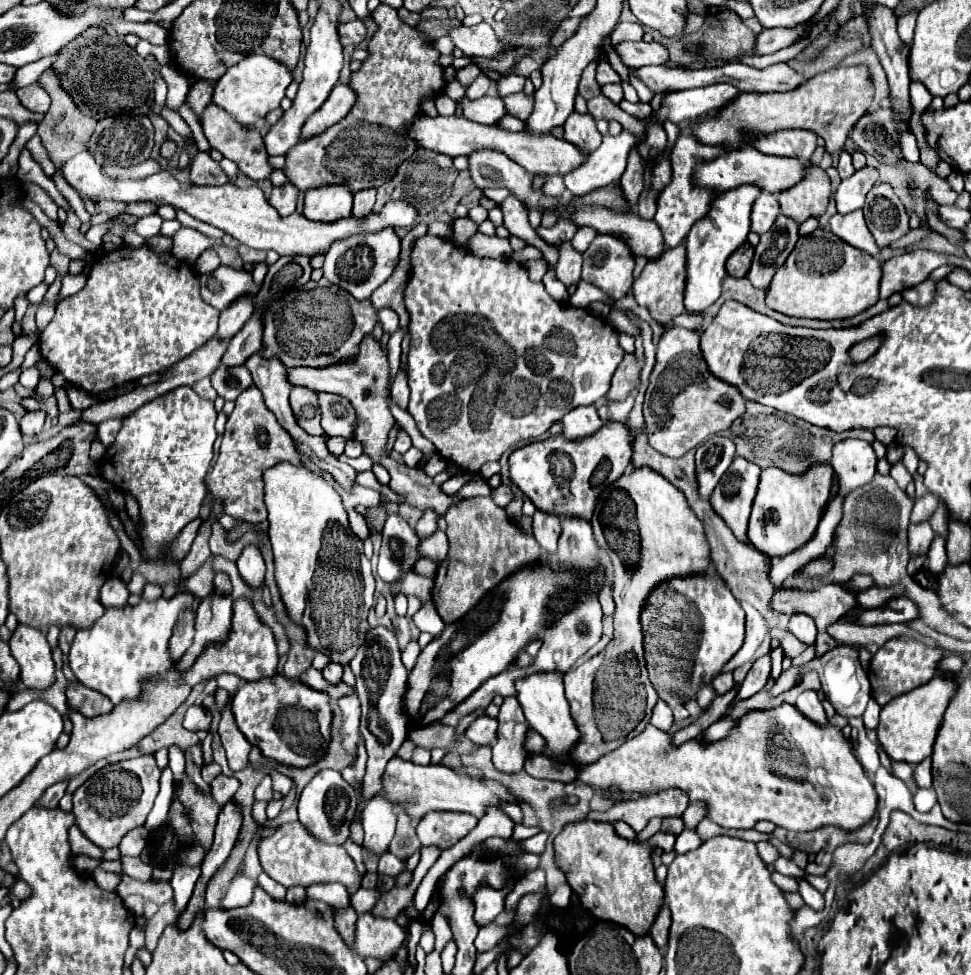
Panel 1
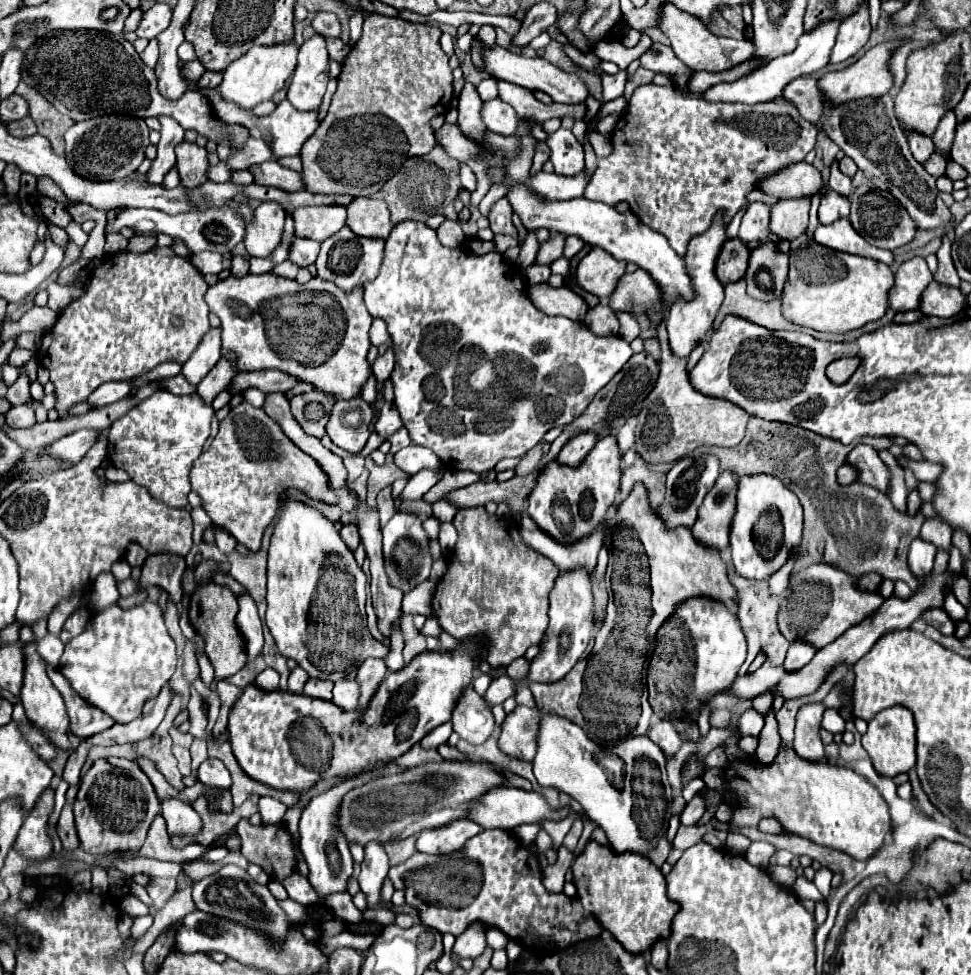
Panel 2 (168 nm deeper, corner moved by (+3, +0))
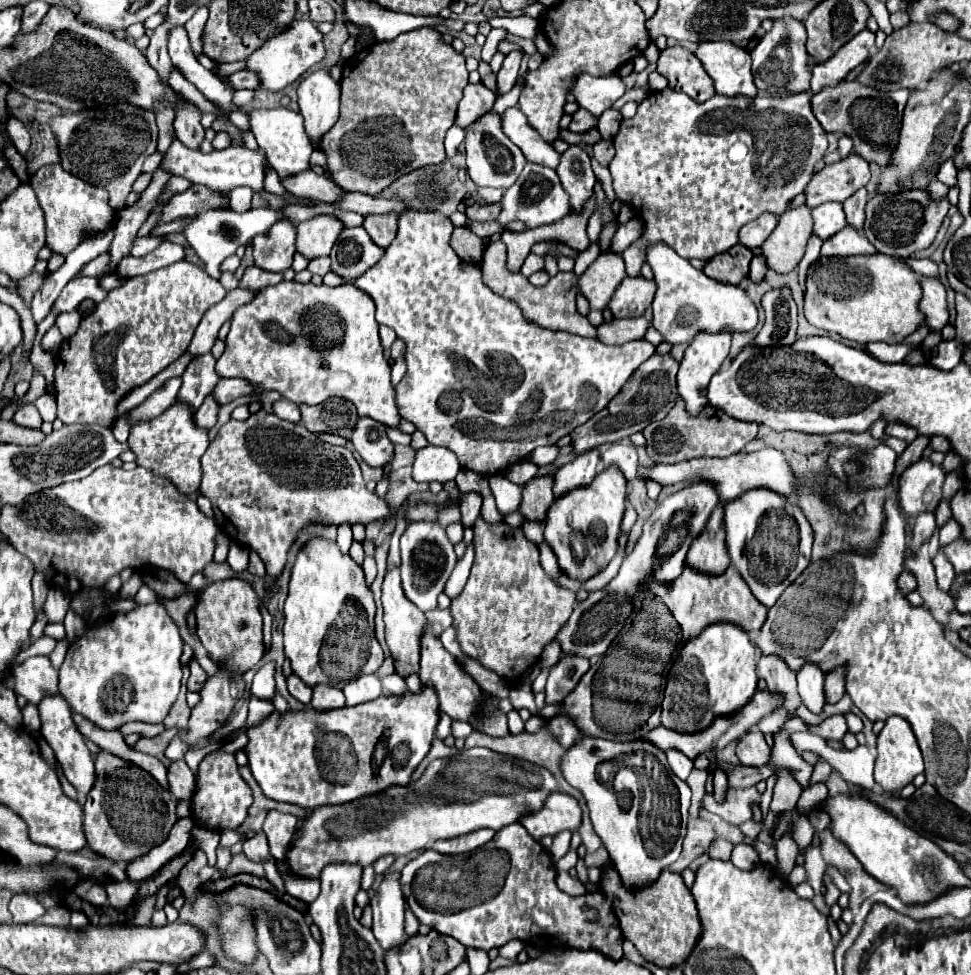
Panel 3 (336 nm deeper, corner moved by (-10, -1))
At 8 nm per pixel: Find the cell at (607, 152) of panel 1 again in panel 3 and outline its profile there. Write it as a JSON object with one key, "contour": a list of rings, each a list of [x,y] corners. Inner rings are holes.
{"contour":[[[530,162],[520,172],[518,180],[504,192],[504,198],[500,200],[500,206],[502,206],[502,212],[498,216],[498,222],[500,222],[500,218],[506,224],[514,222],[514,220],[520,220],[520,222],[526,224],[526,228],[538,228],[538,226],[544,226],[544,224],[558,222],[570,210],[568,196],[560,186],[556,170],[540,166],[540,164],[530,164]]]}

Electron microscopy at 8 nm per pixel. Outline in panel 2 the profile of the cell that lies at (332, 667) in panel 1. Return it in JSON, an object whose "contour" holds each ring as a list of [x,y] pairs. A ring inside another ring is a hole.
{"contour":[[[309,679],[303,693],[311,695],[311,697],[317,697],[317,699],[331,701],[331,691],[333,691],[333,681],[327,681],[327,679]]]}

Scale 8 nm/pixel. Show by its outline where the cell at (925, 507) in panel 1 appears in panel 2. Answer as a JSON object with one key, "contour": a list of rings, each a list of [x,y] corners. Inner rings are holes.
{"contour":[[[929,517],[921,525],[921,539],[931,541],[935,547],[949,551],[951,547],[951,533],[953,529],[939,517]]]}

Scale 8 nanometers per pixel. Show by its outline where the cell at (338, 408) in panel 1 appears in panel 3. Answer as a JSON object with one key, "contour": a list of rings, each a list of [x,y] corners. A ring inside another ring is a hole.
{"contour":[[[360,418],[350,440],[362,460],[372,468],[384,468],[394,460],[394,444],[386,436],[386,426],[372,418]]]}

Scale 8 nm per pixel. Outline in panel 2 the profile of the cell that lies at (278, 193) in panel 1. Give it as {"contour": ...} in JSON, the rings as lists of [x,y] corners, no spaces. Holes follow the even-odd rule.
{"contour":[[[261,203],[255,209],[255,223],[247,227],[243,239],[247,251],[253,257],[269,257],[271,251],[281,243],[285,223],[285,211],[279,203]]]}

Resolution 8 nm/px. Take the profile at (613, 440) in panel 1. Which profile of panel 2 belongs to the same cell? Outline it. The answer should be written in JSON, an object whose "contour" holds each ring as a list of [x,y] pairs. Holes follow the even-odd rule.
{"contour":[[[613,435],[601,437],[593,451],[581,461],[579,467],[565,467],[563,463],[549,463],[541,475],[537,475],[537,487],[533,487],[533,495],[527,499],[527,513],[529,517],[551,537],[573,543],[585,535],[589,535],[605,517],[609,505],[615,501],[615,493],[619,489],[621,479],[621,453],[617,439]],[[581,493],[583,493],[583,513],[581,513]],[[555,505],[565,505],[569,511],[569,517],[553,517]]]}

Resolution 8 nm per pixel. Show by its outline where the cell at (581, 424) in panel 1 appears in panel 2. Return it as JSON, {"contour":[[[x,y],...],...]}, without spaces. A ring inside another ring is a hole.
{"contour":[[[581,433],[581,435],[573,435],[573,439],[569,439],[569,443],[565,443],[565,447],[559,453],[559,461],[565,465],[579,465],[583,461],[583,457],[593,449],[593,445],[597,443],[599,437],[589,435],[589,433]]]}

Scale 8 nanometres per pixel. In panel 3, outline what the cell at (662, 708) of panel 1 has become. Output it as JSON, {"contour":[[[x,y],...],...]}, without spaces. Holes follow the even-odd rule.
{"contour":[[[668,750],[668,752],[666,752],[666,758],[668,758],[670,770],[672,770],[680,780],[686,780],[688,774],[690,774],[690,770],[694,768],[694,762],[688,760],[688,758],[686,758],[682,752],[678,752],[678,750]]]}

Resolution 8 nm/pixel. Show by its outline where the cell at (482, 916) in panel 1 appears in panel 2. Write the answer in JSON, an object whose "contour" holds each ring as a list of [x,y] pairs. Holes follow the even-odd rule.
{"contour":[[[471,923],[469,925],[469,931],[465,931],[463,935],[457,937],[455,945],[453,945],[453,951],[459,955],[459,957],[471,957],[475,959],[477,955],[481,955],[487,947],[487,941],[485,941],[485,923]]]}

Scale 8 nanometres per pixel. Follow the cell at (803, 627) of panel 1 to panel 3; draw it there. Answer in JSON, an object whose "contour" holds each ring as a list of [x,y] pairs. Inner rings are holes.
{"contour":[[[806,664],[806,666],[802,666],[802,670],[798,672],[796,678],[798,678],[798,694],[802,698],[802,704],[810,712],[820,714],[824,704],[826,704],[824,674],[818,670],[818,666]]]}

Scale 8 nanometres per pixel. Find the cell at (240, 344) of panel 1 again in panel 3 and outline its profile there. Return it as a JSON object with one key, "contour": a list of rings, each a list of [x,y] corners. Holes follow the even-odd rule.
{"contour":[[[208,396],[204,400],[204,404],[194,412],[194,422],[200,426],[200,428],[212,428],[216,424],[216,416],[218,416],[218,404],[214,404],[212,396]]]}

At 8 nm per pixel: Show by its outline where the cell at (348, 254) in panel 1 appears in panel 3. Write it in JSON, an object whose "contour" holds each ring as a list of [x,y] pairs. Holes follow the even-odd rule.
{"contour":[[[344,228],[330,252],[332,272],[346,280],[354,280],[372,268],[382,254],[384,248],[378,248],[364,228]]]}

